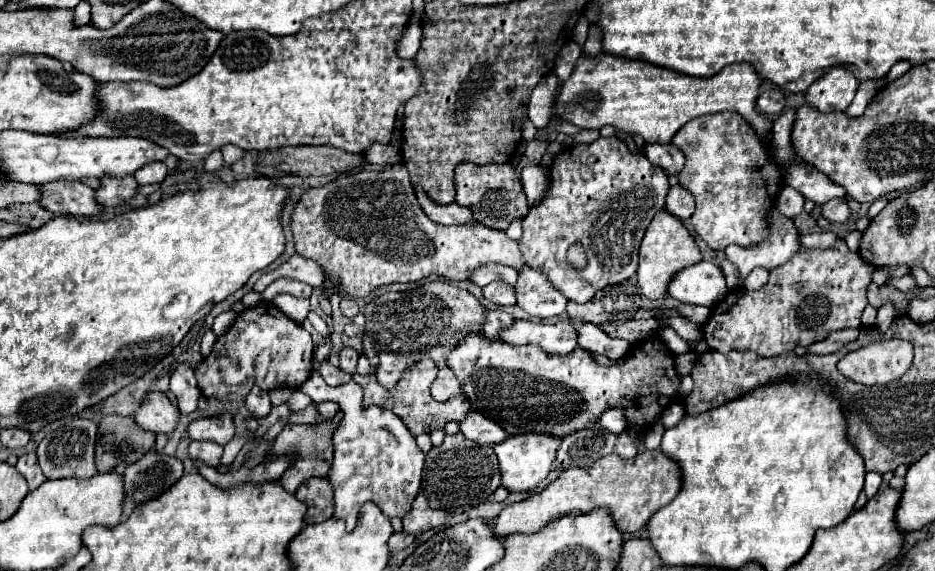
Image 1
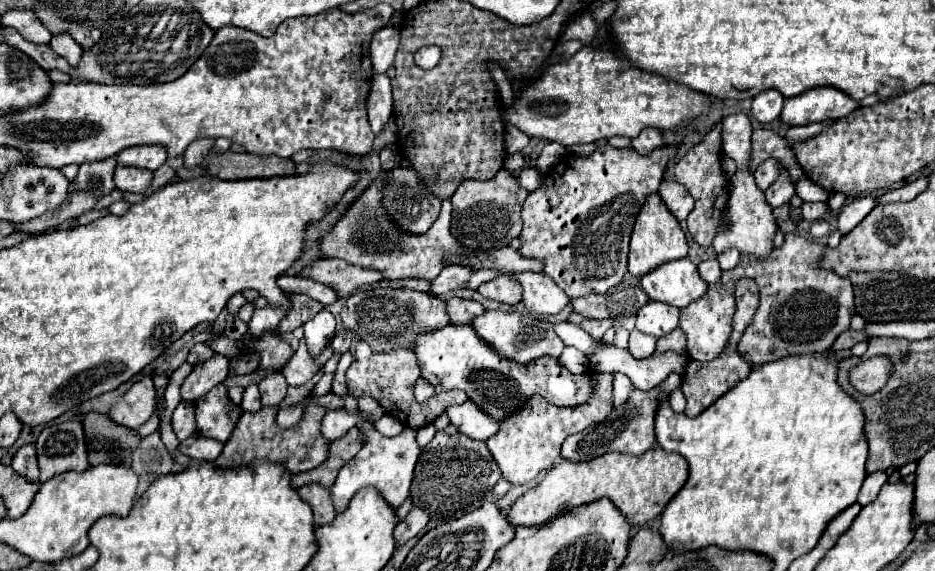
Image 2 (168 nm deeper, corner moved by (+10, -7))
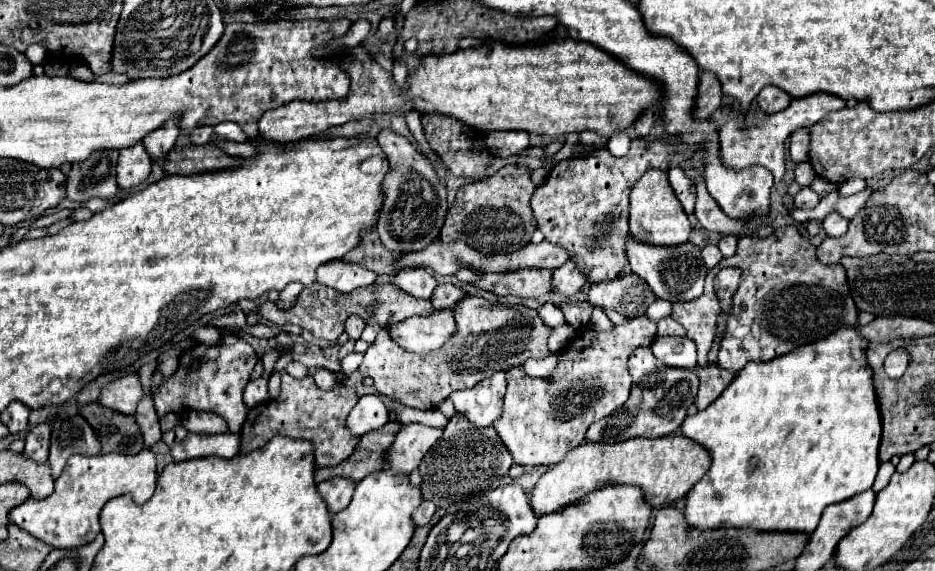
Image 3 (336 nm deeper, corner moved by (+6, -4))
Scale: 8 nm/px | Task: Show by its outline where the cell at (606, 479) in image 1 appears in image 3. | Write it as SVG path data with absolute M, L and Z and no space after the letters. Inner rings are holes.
M667 435L659 439L629 439L623 443L583 443L575 447L563 461L541 475L531 491L531 509L537 515L553 513L565 505L571 505L595 489L607 485L637 485L641 487L645 501L653 507L669 507L677 499L683 499L687 491L707 473L711 457L699 443L683 435Z

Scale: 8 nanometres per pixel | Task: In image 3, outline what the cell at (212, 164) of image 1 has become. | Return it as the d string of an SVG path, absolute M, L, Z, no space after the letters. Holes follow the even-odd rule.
M211 127L195 129L195 131L191 133L191 141L193 141L195 145L205 145L205 143L211 141L211 137L213 137L213 129L211 129Z

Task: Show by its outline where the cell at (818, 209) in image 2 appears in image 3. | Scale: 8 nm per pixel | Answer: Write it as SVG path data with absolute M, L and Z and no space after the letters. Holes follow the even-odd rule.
M809 187L801 189L801 191L795 195L795 207L797 207L797 209L813 209L813 207L819 205L819 201L821 201L821 197L819 197L813 189L809 189Z

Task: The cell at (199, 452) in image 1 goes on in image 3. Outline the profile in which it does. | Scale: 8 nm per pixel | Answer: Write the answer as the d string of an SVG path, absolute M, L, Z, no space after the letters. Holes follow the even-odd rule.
M189 433L179 445L171 447L171 455L175 461L197 459L197 457L235 457L239 449L239 435L235 433L219 433L219 435L195 435Z

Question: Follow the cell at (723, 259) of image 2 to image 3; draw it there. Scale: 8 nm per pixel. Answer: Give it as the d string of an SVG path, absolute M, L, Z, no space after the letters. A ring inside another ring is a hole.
M725 235L719 241L719 249L723 253L723 257L733 257L735 249L737 249L737 235Z

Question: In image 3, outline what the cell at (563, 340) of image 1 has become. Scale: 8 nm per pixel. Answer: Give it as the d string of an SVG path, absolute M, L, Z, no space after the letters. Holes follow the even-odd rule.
M467 297L455 305L453 313L457 321L455 339L435 355L419 357L403 351L403 347L391 341L387 329L381 329L365 351L363 363L357 371L361 377L371 377L381 395L397 399L407 407L429 411L453 391L475 387L493 373L521 365L525 359L545 359L549 355L549 337L553 329L543 323L537 309L525 305L491 305L481 297Z

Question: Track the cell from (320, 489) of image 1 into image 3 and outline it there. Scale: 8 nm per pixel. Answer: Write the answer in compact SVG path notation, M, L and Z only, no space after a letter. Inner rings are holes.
M333 477L333 479L319 483L317 491L325 499L327 509L331 513L337 513L351 503L351 497L353 497L353 491L355 491L355 481L345 479L345 477Z

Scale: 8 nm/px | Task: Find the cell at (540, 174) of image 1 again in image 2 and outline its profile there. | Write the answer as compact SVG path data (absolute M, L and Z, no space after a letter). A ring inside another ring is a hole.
M523 168L517 180L519 180L519 184L521 184L527 192L533 192L535 188L541 186L541 174L539 174L537 168Z

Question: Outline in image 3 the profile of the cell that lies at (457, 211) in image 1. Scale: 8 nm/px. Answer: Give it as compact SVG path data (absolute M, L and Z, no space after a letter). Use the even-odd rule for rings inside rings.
M383 129L377 141L391 165L391 173L387 173L381 185L383 205L381 205L379 219L377 219L379 237L389 251L395 251L395 253L421 251L439 235L443 227L443 221L447 215L445 185L441 185L427 157L419 153L417 147L409 139L389 129Z

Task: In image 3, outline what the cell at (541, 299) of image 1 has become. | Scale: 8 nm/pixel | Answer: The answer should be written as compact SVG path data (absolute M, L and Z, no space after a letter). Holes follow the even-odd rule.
M567 261L559 269L553 271L553 281L551 281L551 293L557 293L561 297L571 297L577 293L583 285L587 283L585 275L577 271L573 261Z

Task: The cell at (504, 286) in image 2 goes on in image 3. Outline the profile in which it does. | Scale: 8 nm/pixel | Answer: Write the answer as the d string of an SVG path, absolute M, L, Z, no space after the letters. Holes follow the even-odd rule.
M519 269L511 273L483 273L475 283L477 287L495 295L515 295L537 299L551 287L551 269Z

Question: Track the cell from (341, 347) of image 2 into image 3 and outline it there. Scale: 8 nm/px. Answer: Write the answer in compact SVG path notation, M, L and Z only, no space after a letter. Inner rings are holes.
M351 315L345 323L345 333L349 335L349 339L359 339L361 337L361 331L365 329L365 321L361 317L355 317Z

